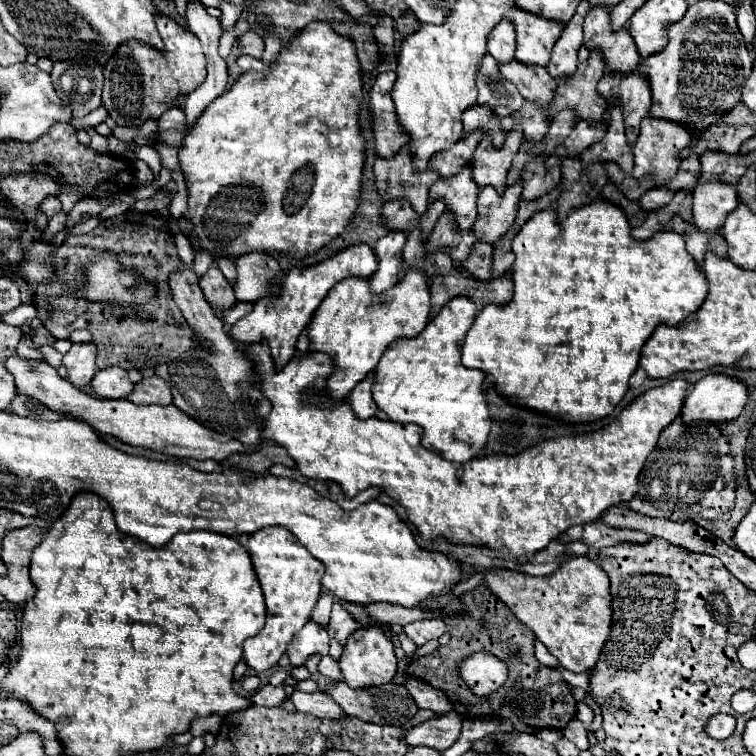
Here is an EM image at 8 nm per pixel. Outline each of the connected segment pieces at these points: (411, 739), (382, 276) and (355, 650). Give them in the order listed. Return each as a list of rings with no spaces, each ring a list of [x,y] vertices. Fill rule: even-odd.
[[[449,712],[441,718],[431,718],[423,724],[409,728],[403,738],[409,746],[429,746],[443,752],[459,738],[461,722],[463,718],[457,712]]]
[[[387,232],[375,244],[375,254],[379,258],[379,268],[371,278],[371,290],[383,292],[389,290],[403,270],[403,246],[407,242],[407,232]]]
[[[371,624],[371,626],[363,626],[357,628],[345,644],[345,650],[339,658],[339,668],[343,674],[343,680],[347,686],[351,688],[365,688],[365,686],[379,686],[379,684],[387,684],[393,680],[393,676],[397,674],[397,656],[393,652],[393,644],[387,638],[387,634],[383,632],[381,626]]]

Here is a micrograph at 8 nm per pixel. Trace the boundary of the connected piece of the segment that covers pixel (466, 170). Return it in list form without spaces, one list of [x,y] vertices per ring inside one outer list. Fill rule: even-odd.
[[[465,164],[457,174],[449,178],[439,178],[431,188],[431,198],[445,198],[447,208],[455,212],[457,226],[461,230],[469,230],[477,220],[477,194],[479,186],[471,176],[473,166]]]

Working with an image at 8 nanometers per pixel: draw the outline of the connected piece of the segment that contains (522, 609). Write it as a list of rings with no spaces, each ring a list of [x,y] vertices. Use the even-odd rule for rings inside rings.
[[[563,556],[561,566],[551,576],[529,576],[509,568],[489,568],[485,570],[485,582],[493,594],[503,600],[511,612],[525,622],[541,640],[547,650],[561,662],[563,668],[571,672],[587,672],[595,666],[599,652],[609,636],[611,626],[611,594],[607,574],[587,556]]]

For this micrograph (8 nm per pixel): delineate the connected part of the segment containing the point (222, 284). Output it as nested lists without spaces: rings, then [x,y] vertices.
[[[211,266],[199,278],[199,286],[201,286],[207,302],[213,304],[213,310],[225,310],[235,304],[235,292],[233,292],[229,280],[217,270],[217,266]]]

